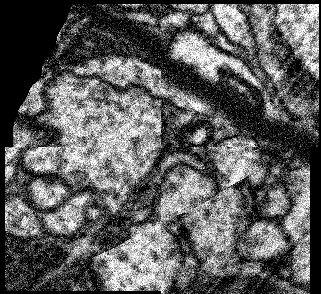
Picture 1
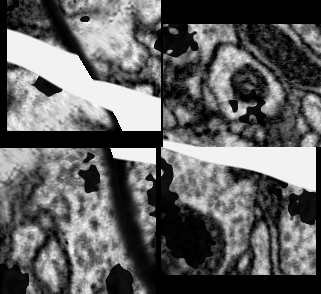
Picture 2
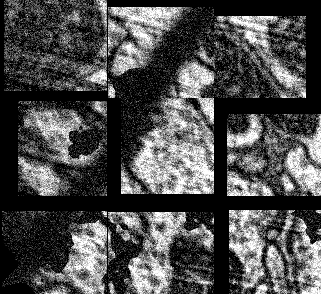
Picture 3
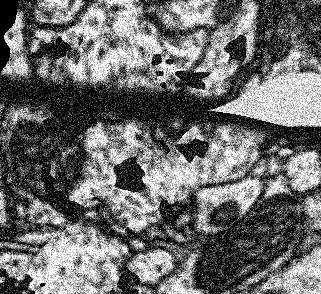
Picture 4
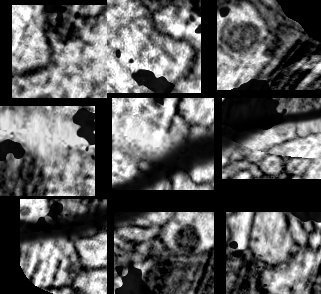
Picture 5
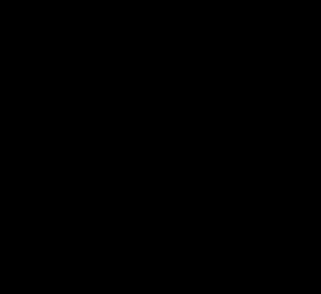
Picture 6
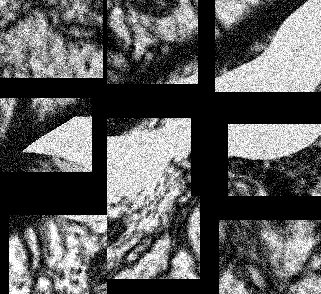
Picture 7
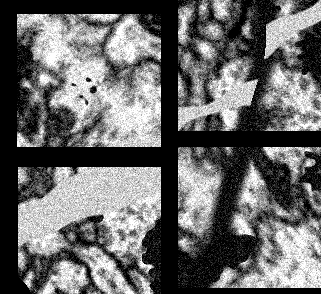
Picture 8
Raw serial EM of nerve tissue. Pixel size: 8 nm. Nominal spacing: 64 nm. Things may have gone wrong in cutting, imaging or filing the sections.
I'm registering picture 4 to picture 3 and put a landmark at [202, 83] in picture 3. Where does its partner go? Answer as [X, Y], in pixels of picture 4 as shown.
[237, 202]

